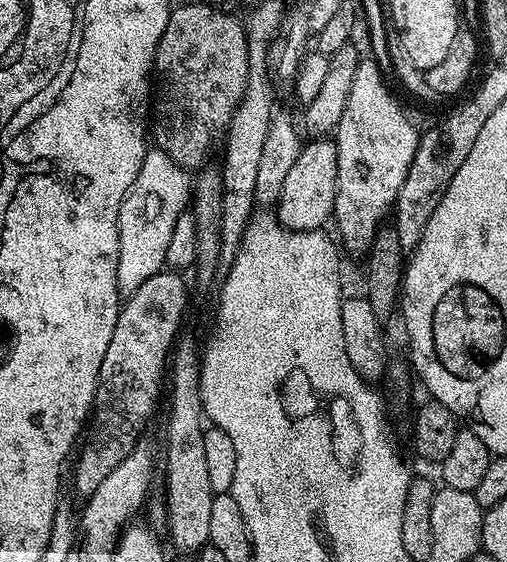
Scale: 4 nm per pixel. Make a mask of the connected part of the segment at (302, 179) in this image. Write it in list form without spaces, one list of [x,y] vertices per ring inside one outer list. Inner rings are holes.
[[[313,138],[301,146],[298,161],[290,169],[286,182],[282,184],[280,199],[274,204],[275,218],[289,231],[318,231],[324,222],[333,218],[332,206],[336,196],[338,177],[338,153],[331,138]]]

